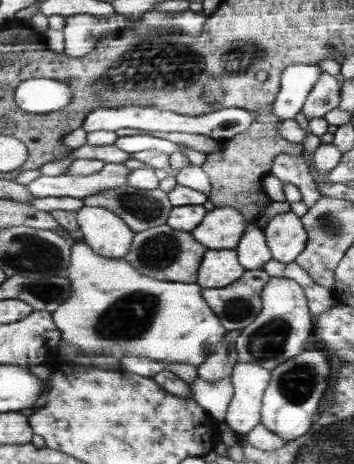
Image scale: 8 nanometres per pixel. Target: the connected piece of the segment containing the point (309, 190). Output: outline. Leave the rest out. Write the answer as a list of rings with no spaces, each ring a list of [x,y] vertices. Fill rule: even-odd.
[[[304,153],[301,155],[278,154],[271,164],[269,173],[277,176],[281,181],[294,184],[308,209],[320,200],[321,194],[317,189],[315,179],[309,169],[308,159]]]

